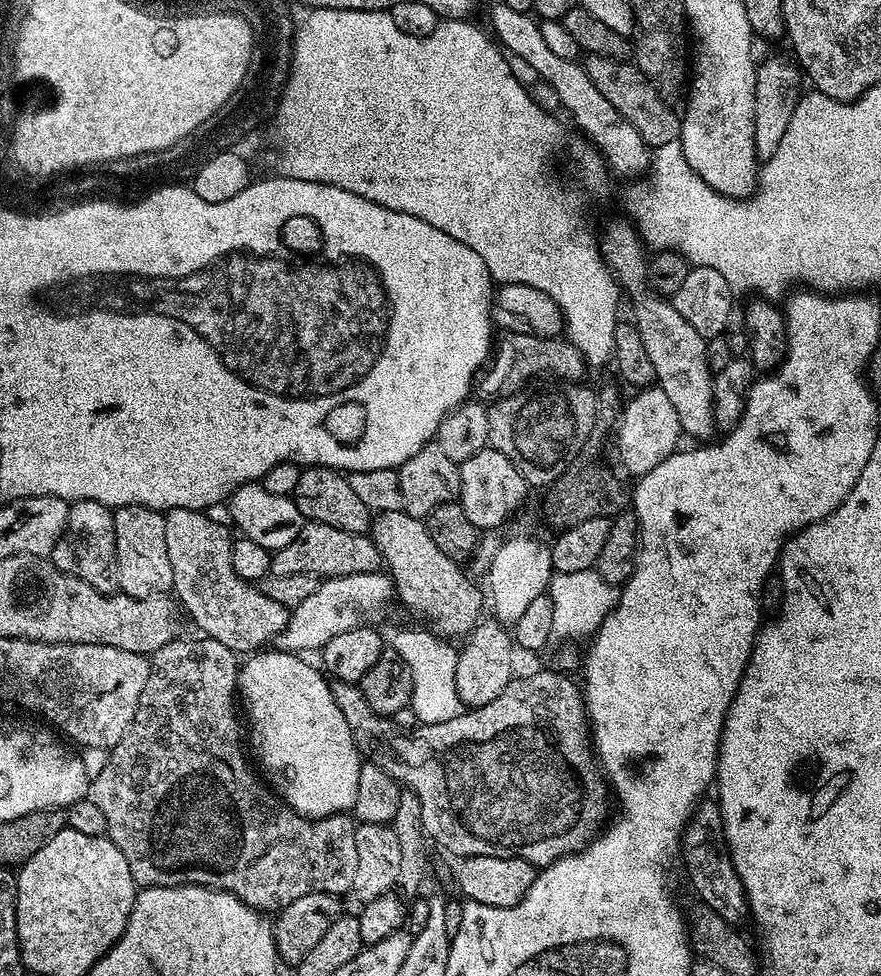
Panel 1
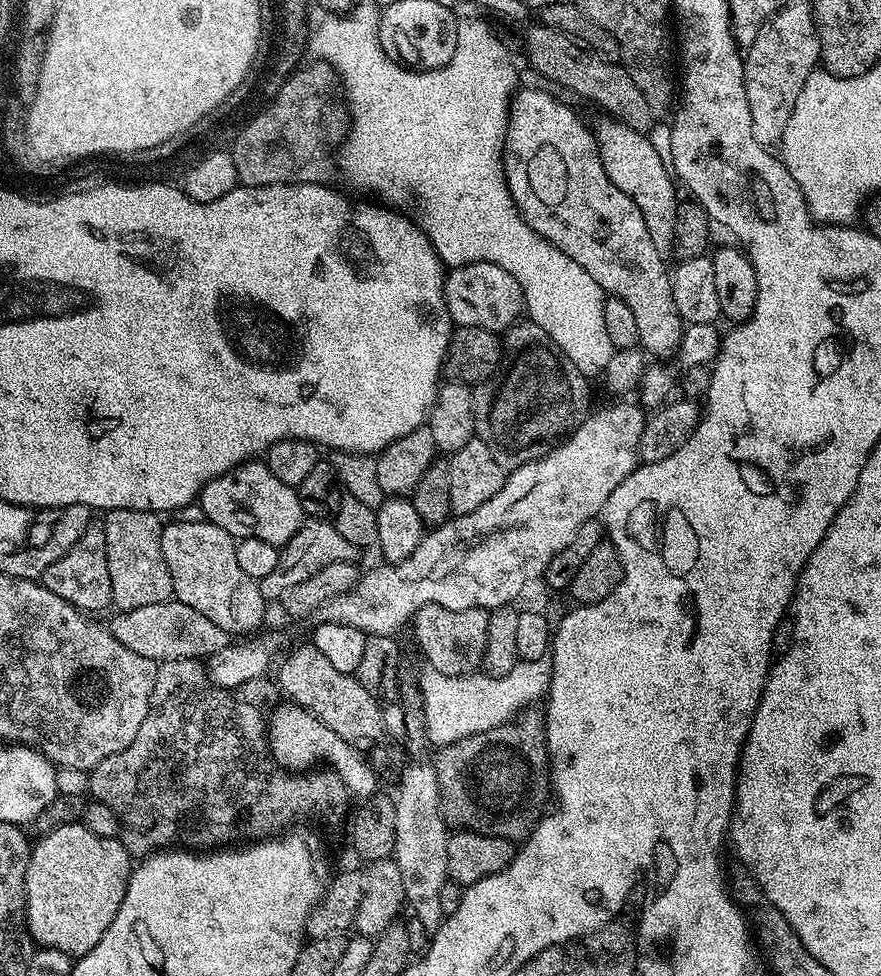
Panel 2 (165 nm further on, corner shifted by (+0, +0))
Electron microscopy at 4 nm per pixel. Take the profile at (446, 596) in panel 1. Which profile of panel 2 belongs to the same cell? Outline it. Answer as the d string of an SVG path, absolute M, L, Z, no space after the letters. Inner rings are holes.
M427 604L416 611L411 619L411 626L416 634L416 644L425 656L427 667L438 670L438 674L447 676L470 676L483 665L484 647L486 646L486 626L488 625L489 609L471 608L465 612L451 612L437 604Z

